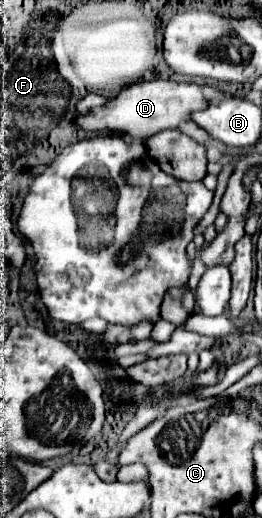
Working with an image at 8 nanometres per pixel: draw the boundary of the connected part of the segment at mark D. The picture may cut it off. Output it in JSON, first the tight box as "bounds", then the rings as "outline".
{"bounds":[78,80,208,138],"outline":[[[152,80],[152,82],[136,82],[124,88],[116,98],[108,104],[94,108],[90,114],[78,116],[78,124],[86,130],[120,130],[130,138],[148,138],[168,128],[176,128],[184,118],[190,118],[192,112],[204,110],[208,106],[208,98],[202,94],[200,84],[178,84],[170,80]]]}

